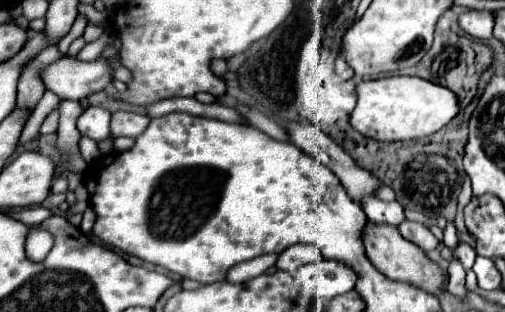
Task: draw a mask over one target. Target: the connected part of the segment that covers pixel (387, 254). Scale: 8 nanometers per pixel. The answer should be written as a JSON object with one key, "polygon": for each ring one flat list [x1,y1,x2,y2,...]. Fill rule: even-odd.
{"polygon":[[367,219,367,225,363,227,363,247,365,247,367,259,385,277,389,277,393,281,409,281,409,283,413,283,413,285,417,285,417,287,425,289,427,293,433,293,433,295,439,293,439,287,443,283,441,269,433,261,429,261,425,257,425,253,419,247,415,247,415,243,403,239,403,235,399,235,399,229,395,225,371,223]]}

